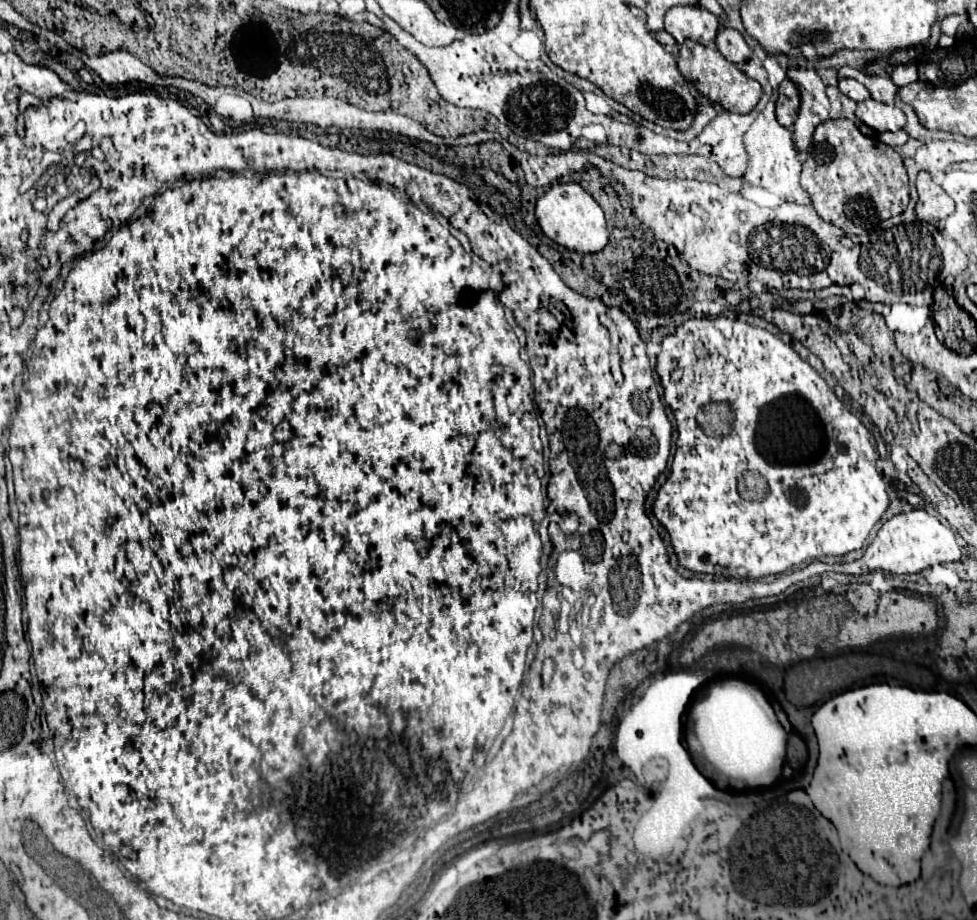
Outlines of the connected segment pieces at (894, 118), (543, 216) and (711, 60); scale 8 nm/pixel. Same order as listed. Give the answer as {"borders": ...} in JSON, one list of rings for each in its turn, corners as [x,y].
{"borders":[[[[867,99],[867,101],[857,103],[855,115],[857,115],[857,119],[861,123],[869,125],[871,129],[875,129],[879,133],[883,133],[883,131],[899,131],[907,123],[907,117],[899,107],[885,105],[885,103],[879,103],[875,99]]],[[[565,183],[565,185],[553,185],[539,201],[537,201],[537,223],[541,225],[543,233],[581,255],[587,253],[599,253],[609,243],[609,231],[605,223],[605,215],[601,207],[595,203],[595,199],[577,183]]],[[[685,41],[681,45],[677,67],[679,67],[681,75],[685,75],[703,97],[707,97],[713,105],[717,105],[725,111],[745,115],[757,105],[757,101],[761,97],[761,85],[757,81],[745,77],[745,73],[739,71],[733,63],[729,63],[717,49],[705,47],[701,43]]]]}

